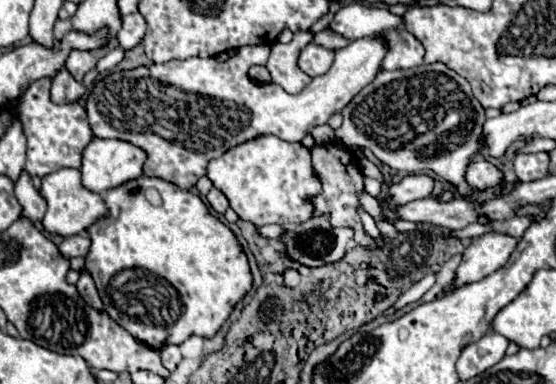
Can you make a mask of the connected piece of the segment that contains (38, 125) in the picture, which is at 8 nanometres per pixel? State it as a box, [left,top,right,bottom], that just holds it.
[16,78,94,176]

